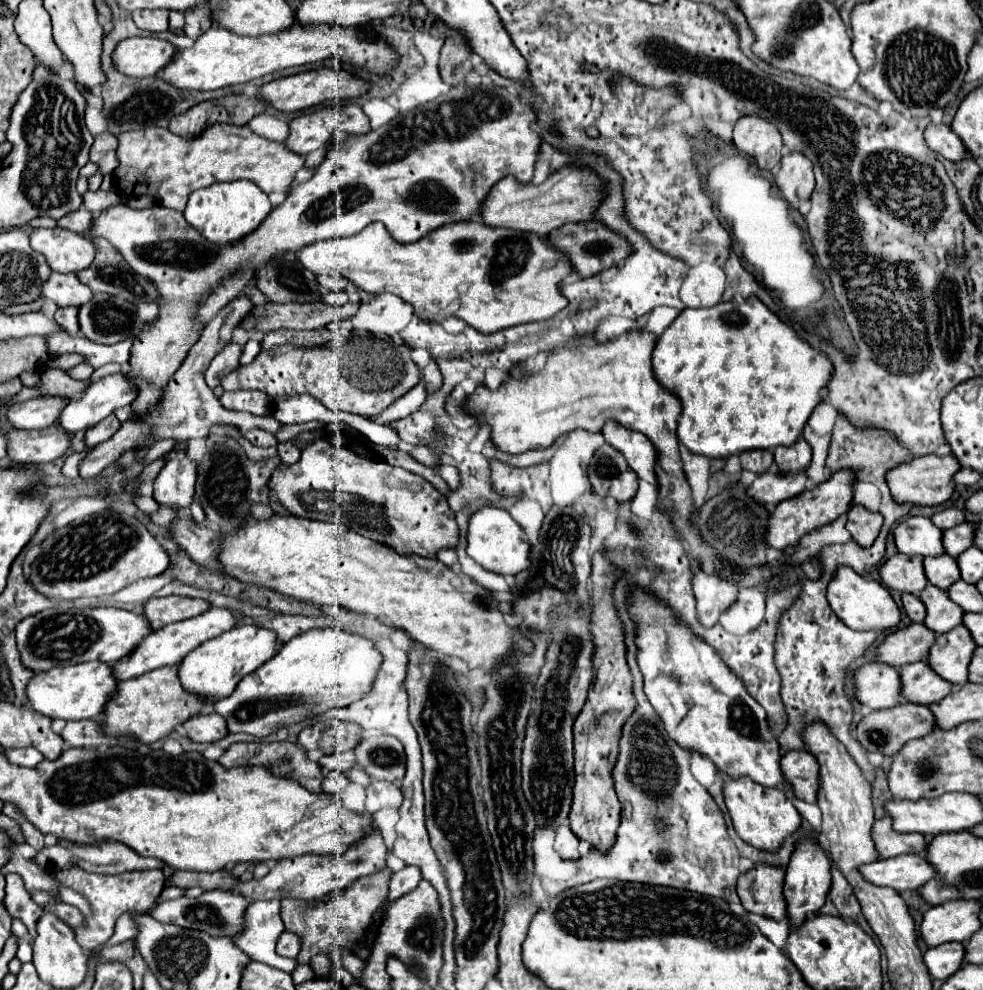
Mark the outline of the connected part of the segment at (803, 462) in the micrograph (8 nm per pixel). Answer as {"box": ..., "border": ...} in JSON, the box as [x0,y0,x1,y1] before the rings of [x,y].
{"box":[774,438,810,474],"border":[[[800,438],[792,446],[778,446],[774,450],[774,462],[782,474],[800,474],[810,466],[810,446]]]}

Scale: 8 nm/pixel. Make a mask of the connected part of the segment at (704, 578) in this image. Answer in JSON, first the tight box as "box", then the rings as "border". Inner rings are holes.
{"box":[692,566,738,628],"border":[[[698,566],[692,578],[694,596],[696,596],[696,614],[704,628],[712,628],[718,622],[718,616],[736,600],[738,586],[726,580],[720,580],[716,574],[708,576]]]}

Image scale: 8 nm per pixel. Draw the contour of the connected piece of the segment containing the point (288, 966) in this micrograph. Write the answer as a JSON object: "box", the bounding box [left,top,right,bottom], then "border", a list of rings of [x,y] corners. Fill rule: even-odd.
{"box":[234,900,296,972],"border":[[[262,900],[252,902],[246,914],[246,930],[234,938],[236,946],[240,946],[252,960],[270,964],[284,972],[292,972],[296,968],[296,960],[286,960],[274,952],[278,936],[284,932],[284,924],[280,918],[280,900]]]}

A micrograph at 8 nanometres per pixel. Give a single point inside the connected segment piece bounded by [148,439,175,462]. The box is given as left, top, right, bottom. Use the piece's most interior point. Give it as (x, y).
(160, 448)

